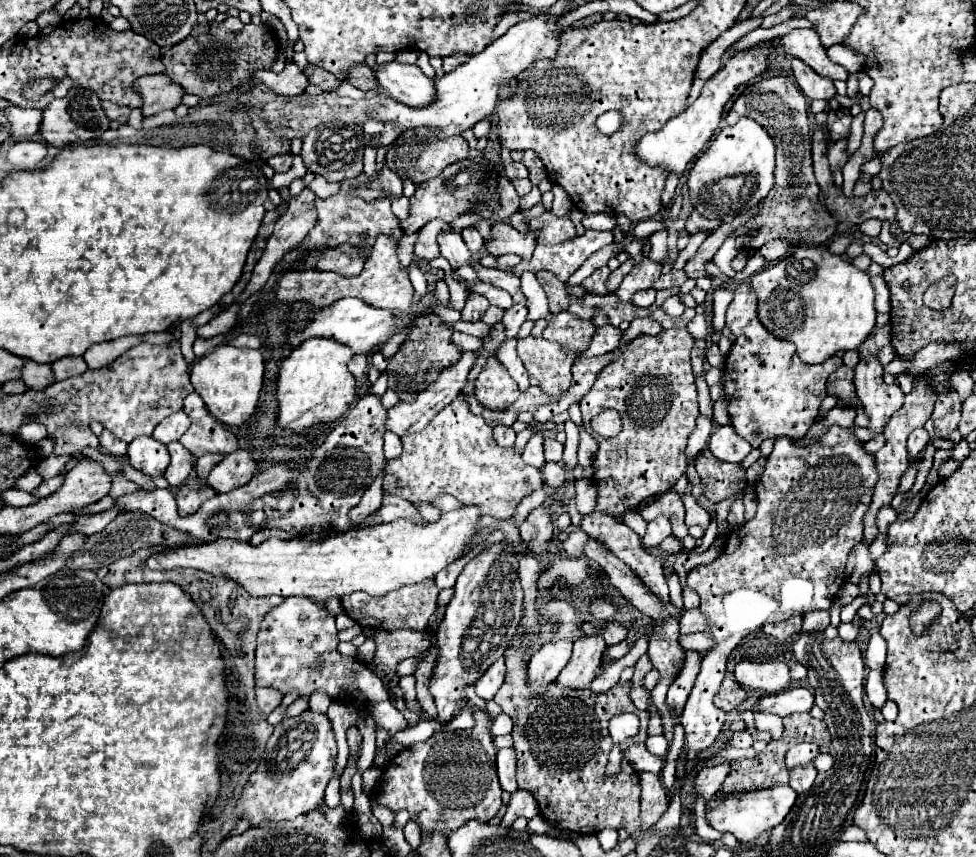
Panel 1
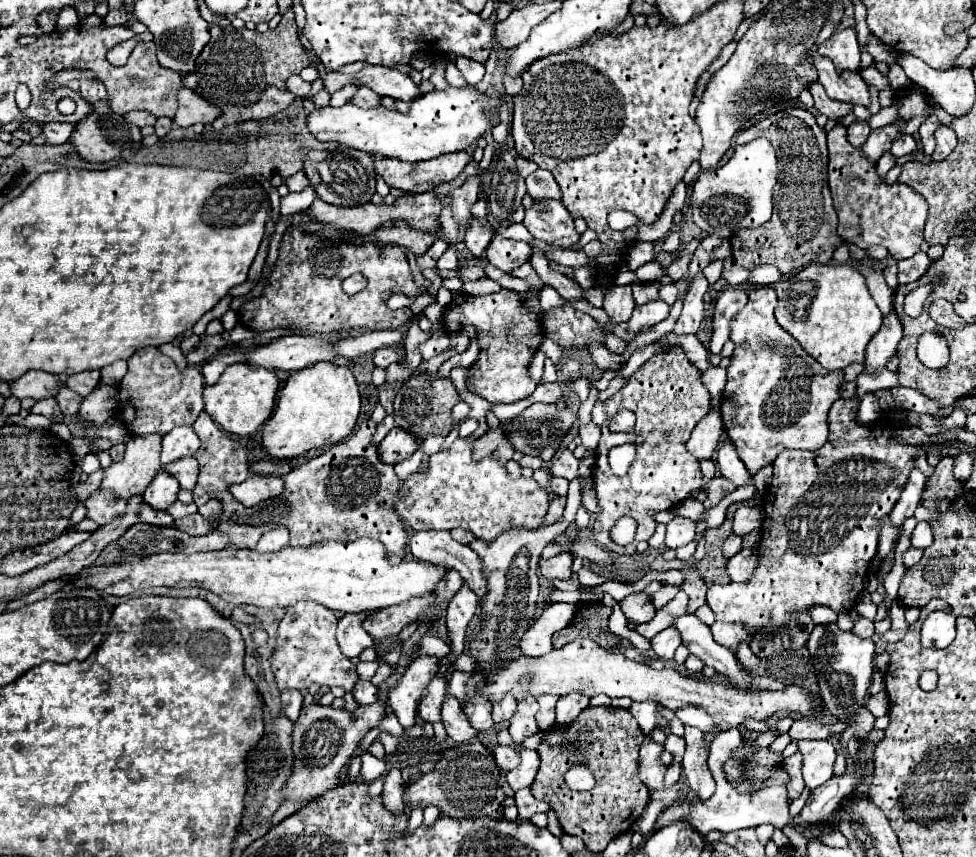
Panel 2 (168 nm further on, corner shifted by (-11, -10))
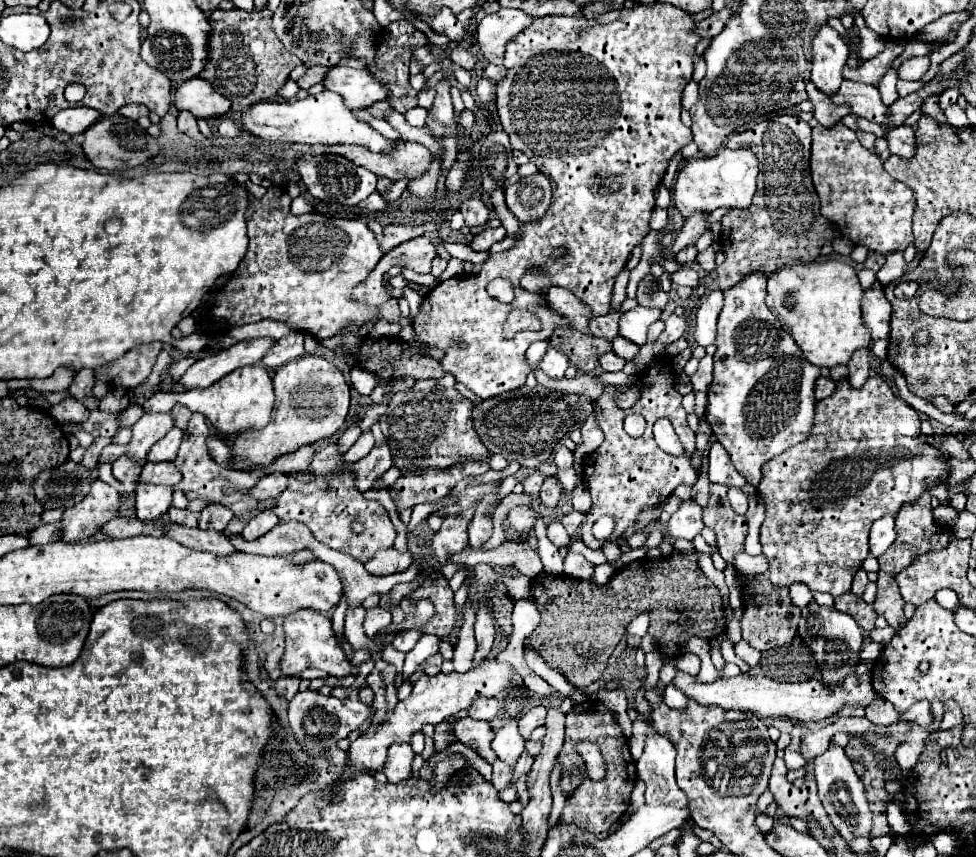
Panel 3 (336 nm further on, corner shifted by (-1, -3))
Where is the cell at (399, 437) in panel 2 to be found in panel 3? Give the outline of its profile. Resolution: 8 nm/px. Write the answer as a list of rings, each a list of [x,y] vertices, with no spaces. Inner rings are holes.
[[[384,442],[382,446],[372,448],[372,452],[366,458],[358,460],[352,466],[352,472],[356,472],[356,488],[360,488],[360,492],[366,492],[372,486],[372,482],[378,476],[382,476],[390,466],[392,466],[392,454],[388,444]]]

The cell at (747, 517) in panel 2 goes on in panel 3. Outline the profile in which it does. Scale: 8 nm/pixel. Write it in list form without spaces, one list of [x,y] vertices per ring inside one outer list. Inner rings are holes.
[[[730,488],[728,490],[728,498],[730,498],[730,504],[732,504],[736,514],[746,514],[746,510],[748,510],[748,496],[740,488]]]

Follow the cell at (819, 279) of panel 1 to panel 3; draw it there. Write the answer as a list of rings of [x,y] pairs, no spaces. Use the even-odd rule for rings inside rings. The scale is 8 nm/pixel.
[[[826,260],[784,266],[770,274],[766,304],[810,364],[832,368],[846,364],[858,348],[868,348],[872,344],[860,312],[862,296],[864,290],[854,268],[846,262]]]

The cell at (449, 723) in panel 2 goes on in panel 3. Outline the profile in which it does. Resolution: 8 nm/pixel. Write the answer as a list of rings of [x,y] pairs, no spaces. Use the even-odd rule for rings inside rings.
[[[472,718],[458,720],[458,722],[454,722],[454,734],[456,734],[458,742],[472,748],[488,764],[494,764],[494,760],[498,758],[490,746],[494,730],[488,722],[480,722],[480,720],[472,720]]]

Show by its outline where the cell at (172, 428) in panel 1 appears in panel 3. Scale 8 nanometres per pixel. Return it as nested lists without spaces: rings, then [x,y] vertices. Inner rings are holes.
[[[172,428],[160,442],[156,442],[150,448],[148,460],[150,462],[172,462],[172,460],[176,460],[176,452],[180,448],[180,442],[182,442],[182,430]]]

